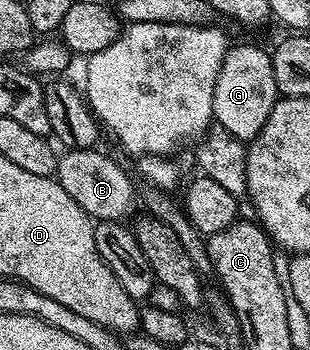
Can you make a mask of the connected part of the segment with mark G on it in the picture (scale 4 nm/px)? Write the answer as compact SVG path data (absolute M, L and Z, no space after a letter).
M231 45L216 76L216 88L212 96L213 121L245 144L253 142L254 137L262 131L280 97L270 55L269 49L261 50L258 46Z

